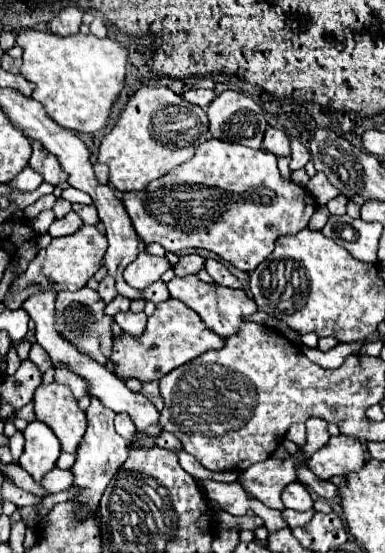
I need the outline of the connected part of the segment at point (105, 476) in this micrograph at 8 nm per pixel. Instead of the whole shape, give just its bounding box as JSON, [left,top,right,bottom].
[73,397,129,515]

